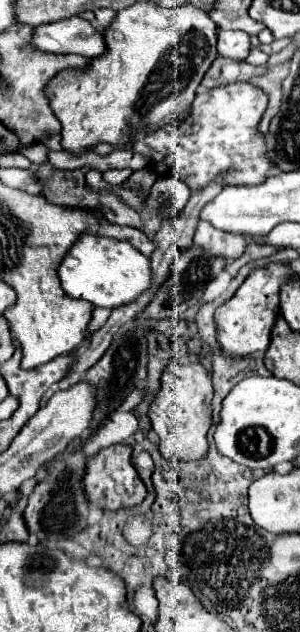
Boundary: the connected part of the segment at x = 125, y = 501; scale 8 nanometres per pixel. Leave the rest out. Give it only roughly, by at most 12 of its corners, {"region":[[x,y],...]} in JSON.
{"region":[[115,444],[89,458],[89,502],[117,510],[147,494],[131,448]]}

